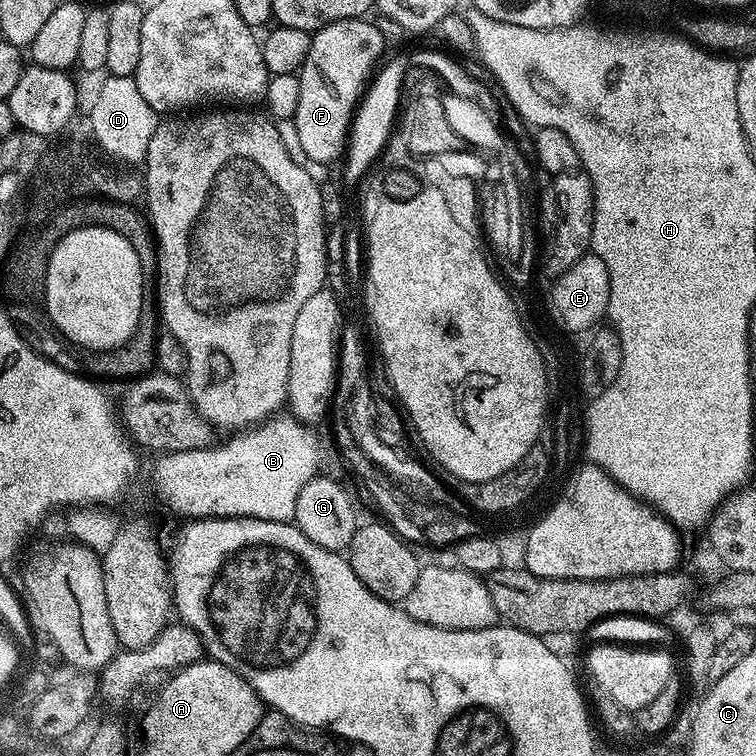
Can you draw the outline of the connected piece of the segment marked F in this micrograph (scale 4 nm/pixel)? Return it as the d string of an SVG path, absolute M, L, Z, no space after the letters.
M357 18L327 24L311 33L311 38L306 62L298 73L300 93L294 119L302 150L306 150L314 162L331 165L332 160L345 155L354 113L377 67L376 59L384 52L384 36L368 18Z

